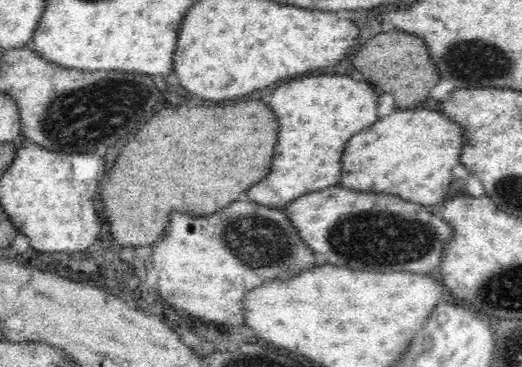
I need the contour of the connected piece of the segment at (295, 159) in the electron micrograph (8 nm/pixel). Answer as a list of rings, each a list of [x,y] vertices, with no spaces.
[[[321,75],[321,77],[303,77],[299,81],[291,81],[281,85],[271,99],[271,109],[275,111],[279,119],[279,143],[273,153],[273,171],[271,175],[261,181],[259,185],[251,187],[247,191],[249,199],[261,205],[271,208],[283,209],[286,205],[294,202],[302,195],[327,189],[338,185],[341,173],[341,155],[345,151],[347,141],[367,129],[371,123],[377,123],[379,111],[377,111],[377,91],[365,83],[365,81],[355,81],[349,75]]]

